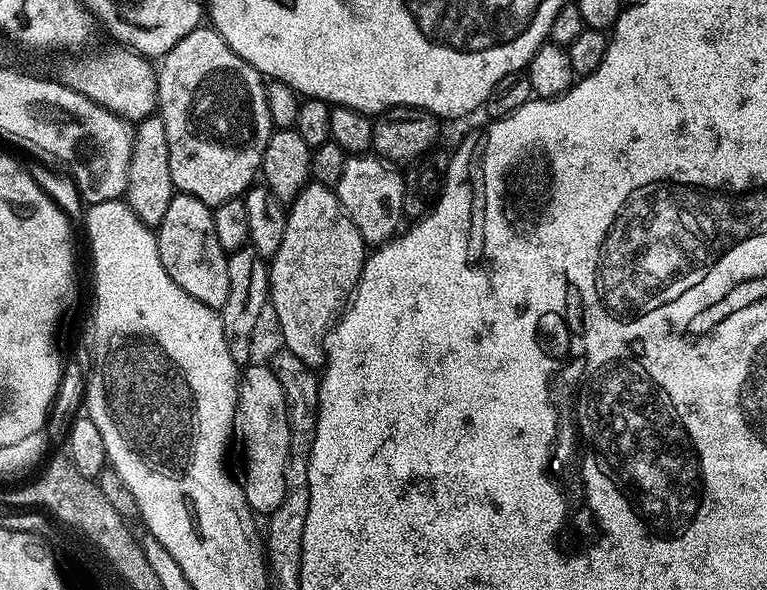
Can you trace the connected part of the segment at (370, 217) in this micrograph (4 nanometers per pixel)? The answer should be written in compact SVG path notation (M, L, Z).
M352 154L349 155L346 166L342 170L342 178L334 185L336 197L340 200L340 205L346 210L346 214L358 226L358 234L362 234L365 245L379 246L388 243L393 236L401 231L402 223L405 219L403 212L403 192L405 187L405 177L399 172L396 173L389 161L375 154Z

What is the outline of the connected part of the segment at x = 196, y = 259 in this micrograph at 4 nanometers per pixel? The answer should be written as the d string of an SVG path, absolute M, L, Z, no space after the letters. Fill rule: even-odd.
M182 192L173 195L155 233L158 258L162 258L166 274L170 274L177 286L190 294L190 298L196 298L198 302L220 310L230 294L230 277L227 274L229 253L224 251L222 242L218 242L212 214L213 209L209 205Z

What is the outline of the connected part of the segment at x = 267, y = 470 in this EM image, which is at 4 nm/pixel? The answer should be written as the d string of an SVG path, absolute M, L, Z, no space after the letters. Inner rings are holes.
M252 362L241 371L232 430L235 439L240 439L240 448L244 451L242 487L246 494L246 502L253 513L279 513L285 507L290 426L286 394L282 394L282 382L278 382L267 363Z

